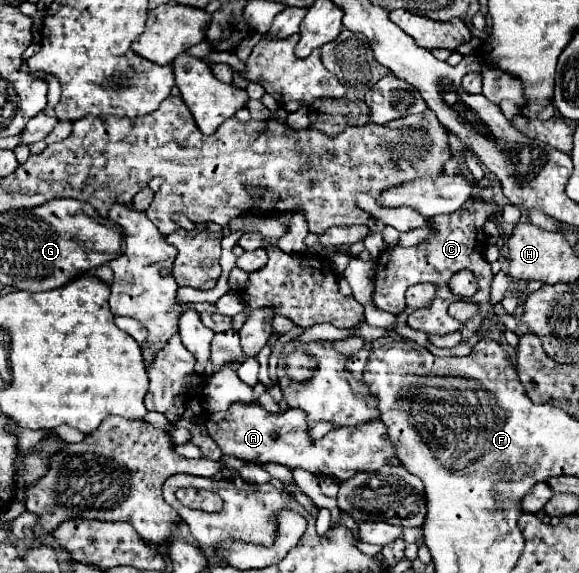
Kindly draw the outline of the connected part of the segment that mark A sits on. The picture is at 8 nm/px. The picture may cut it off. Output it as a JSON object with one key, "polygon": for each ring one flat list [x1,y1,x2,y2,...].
{"polygon":[[235,402,225,412,209,414,207,432,225,456,235,456,253,464,277,462,289,470,303,468,313,476,333,476,337,480,347,480,357,472,375,472,385,464,399,464,393,446,387,440,387,428,381,420,367,422,363,426,335,428,323,438,311,440,307,414,303,414,303,410,289,408,281,414,271,414,255,402]]}

